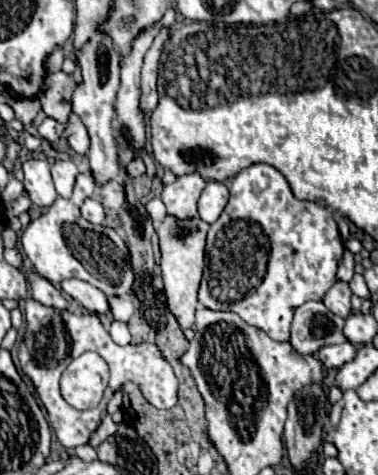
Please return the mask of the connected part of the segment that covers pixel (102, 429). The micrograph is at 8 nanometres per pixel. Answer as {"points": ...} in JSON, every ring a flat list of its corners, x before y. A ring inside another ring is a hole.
{"points":[[107,415,107,417,103,417,103,421,101,421,101,425,97,427,97,431,91,435,91,439,89,439,89,445,91,447,97,447,107,435,111,435,111,433,115,433,115,429,117,429,117,425,111,421,111,417]]}

